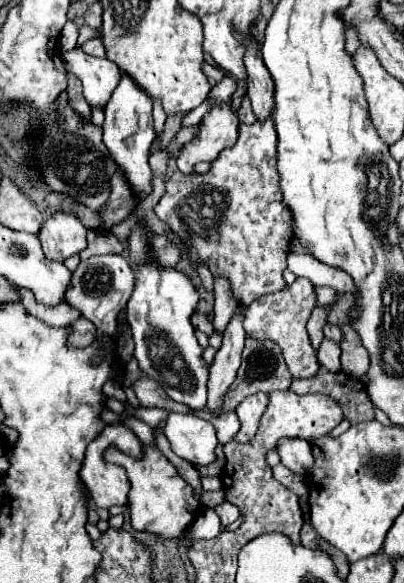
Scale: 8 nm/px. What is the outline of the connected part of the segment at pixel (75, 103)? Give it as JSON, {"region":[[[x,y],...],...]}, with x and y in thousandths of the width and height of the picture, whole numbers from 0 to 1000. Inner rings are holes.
{"region":[[[168,125],[168,180],[203,201],[208,211],[223,208],[228,201],[228,190],[203,163],[203,146],[198,146],[198,136],[183,129],[183,125]]]}

